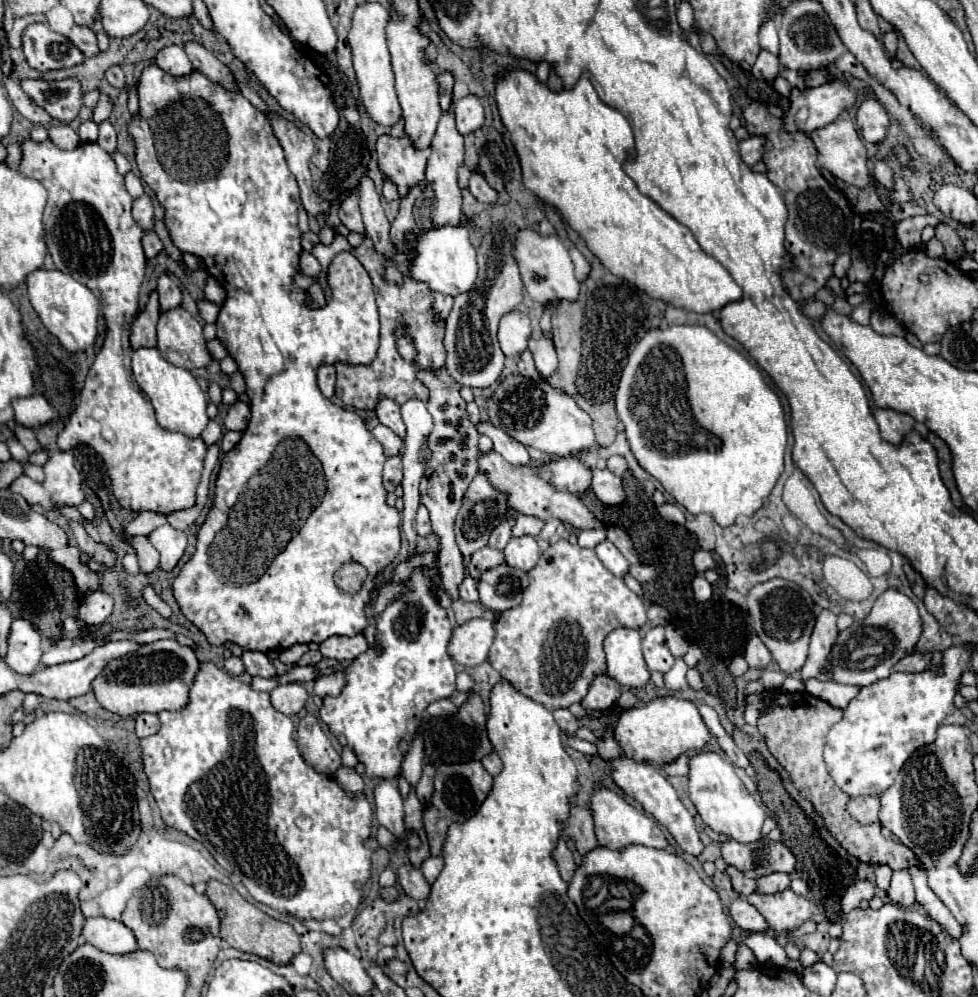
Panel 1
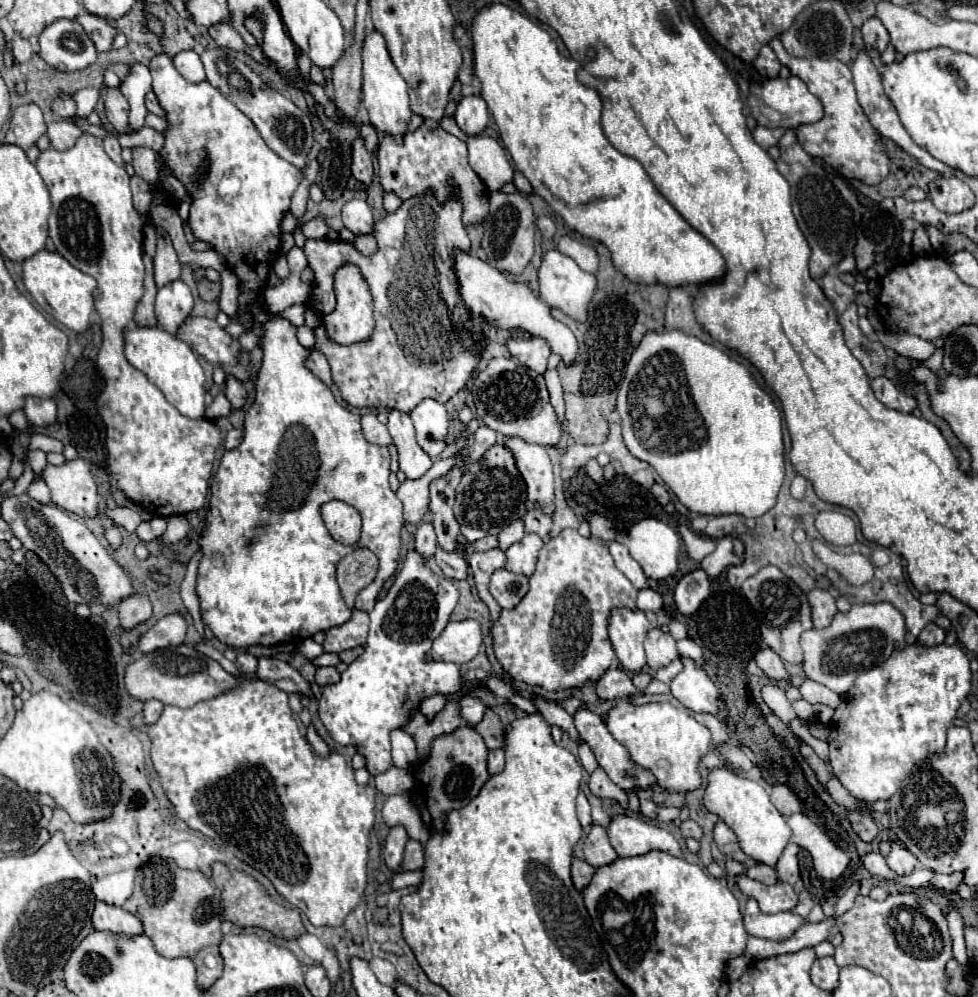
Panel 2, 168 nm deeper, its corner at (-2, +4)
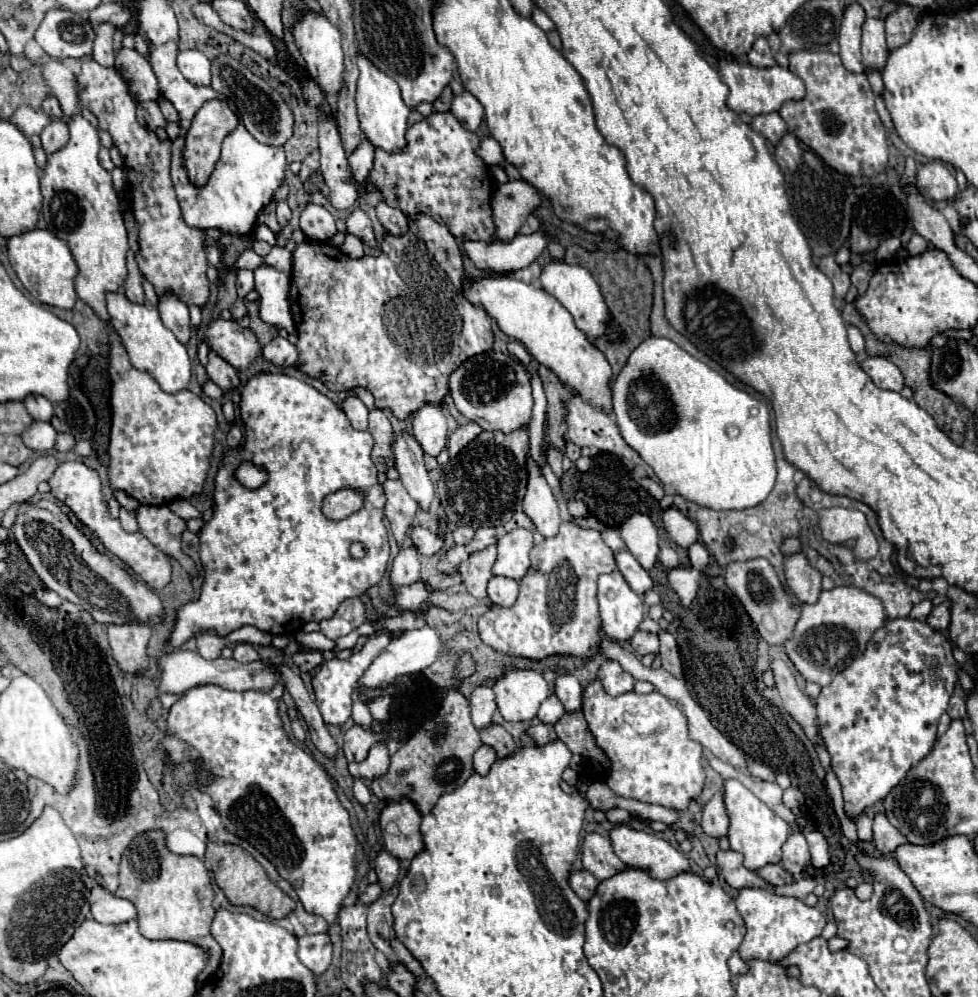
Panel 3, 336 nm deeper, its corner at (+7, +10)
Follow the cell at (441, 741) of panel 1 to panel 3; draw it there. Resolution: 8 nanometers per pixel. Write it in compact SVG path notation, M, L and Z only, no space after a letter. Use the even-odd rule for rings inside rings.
M491 724L491 726L483 728L483 730L479 730L479 734L481 734L481 742L483 744L495 748L497 758L505 758L507 754L513 754L515 740L511 738L511 734L503 726Z

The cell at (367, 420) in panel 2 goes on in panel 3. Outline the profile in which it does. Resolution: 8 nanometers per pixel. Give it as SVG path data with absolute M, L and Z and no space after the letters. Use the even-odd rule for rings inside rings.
M357 396L345 400L343 412L347 414L347 418L349 418L349 422L351 422L351 426L353 426L355 430L367 430L367 426L369 426L369 422L367 422L369 410L365 408L365 404L363 404Z

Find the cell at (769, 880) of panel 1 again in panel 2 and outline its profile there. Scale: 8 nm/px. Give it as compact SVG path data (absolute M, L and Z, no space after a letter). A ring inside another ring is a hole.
M788 844L786 850L782 852L776 870L780 876L780 882L788 882L794 884L800 880L800 862L798 862L798 854L800 854L800 846L798 844Z

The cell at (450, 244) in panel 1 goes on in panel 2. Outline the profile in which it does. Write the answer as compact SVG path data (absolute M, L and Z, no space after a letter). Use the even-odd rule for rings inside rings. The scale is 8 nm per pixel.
M458 252L454 270L460 280L460 296L464 298L472 314L482 316L484 320L496 324L498 328L526 332L530 336L542 338L548 342L550 352L558 354L564 364L576 364L576 360L580 358L576 336L566 324L562 324L550 314L550 306L544 304L544 300L540 300L540 296L534 294L528 284L510 280L500 270L492 268L488 262L480 260L478 256L466 254L466 252Z

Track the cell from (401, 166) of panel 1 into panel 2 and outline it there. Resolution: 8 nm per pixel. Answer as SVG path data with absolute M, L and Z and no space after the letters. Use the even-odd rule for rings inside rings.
M424 120L424 124L416 132L408 132L404 136L402 144L398 144L392 136L384 136L380 140L376 156L378 156L378 178L384 192L394 192L402 200L408 200L412 196L432 190L434 196L440 200L440 204L444 204L452 198L452 188L458 188L464 206L462 214L464 226L482 224L486 220L490 192L468 164L466 142L442 130L440 122Z

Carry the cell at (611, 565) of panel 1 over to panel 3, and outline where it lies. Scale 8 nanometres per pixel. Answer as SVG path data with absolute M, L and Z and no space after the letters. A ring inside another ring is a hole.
M619 550L615 554L615 560L617 560L619 572L623 574L623 578L627 580L627 584L631 586L635 594L643 594L653 588L653 580L649 578L649 574L641 568L641 564L627 550Z

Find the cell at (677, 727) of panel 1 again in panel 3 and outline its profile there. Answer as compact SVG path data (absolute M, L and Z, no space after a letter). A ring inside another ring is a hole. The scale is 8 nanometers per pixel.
M593 682L583 692L583 716L597 744L611 758L611 776L605 782L615 794L671 810L685 810L689 800L703 790L703 746L689 736L687 716L663 694L625 692L607 696L603 686Z

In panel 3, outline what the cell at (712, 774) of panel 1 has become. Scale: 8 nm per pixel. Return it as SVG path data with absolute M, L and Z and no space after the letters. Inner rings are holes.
M725 780L723 786L723 798L725 798L725 808L731 818L729 826L729 842L731 850L743 854L743 864L749 870L759 870L767 864L779 864L781 860L781 846L791 834L789 824L779 818L771 808L767 808L751 790L747 790L739 780Z

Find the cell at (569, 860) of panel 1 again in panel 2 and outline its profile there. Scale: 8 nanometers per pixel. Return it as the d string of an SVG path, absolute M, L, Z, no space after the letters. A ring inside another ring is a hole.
M574 858L574 862L572 862L572 882L574 882L576 890L582 892L582 890L590 884L594 872L596 872L596 870L594 870L588 862Z

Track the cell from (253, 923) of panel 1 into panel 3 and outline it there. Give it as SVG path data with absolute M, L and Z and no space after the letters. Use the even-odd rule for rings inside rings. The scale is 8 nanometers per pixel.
M207 844L205 860L211 862L211 872L215 876L215 882L233 906L251 906L251 908L255 908L255 910L259 910L265 916L275 918L275 920L285 918L287 914L293 912L295 902L287 894L283 894L267 878L263 866L257 864L253 860L253 856L247 854L241 846L235 846L235 844Z

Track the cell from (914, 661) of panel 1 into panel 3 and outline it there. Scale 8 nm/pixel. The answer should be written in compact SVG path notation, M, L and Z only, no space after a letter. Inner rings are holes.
M943 602L943 604L935 606L931 610L931 614L927 616L927 624L933 630L947 630L947 626L949 626L949 602Z

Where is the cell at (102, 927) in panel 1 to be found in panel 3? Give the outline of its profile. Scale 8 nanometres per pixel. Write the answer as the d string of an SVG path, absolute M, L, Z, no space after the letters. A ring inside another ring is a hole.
M95 886L91 890L89 904L91 904L91 916L101 924L121 924L137 918L137 910L129 900L117 898L101 886Z

